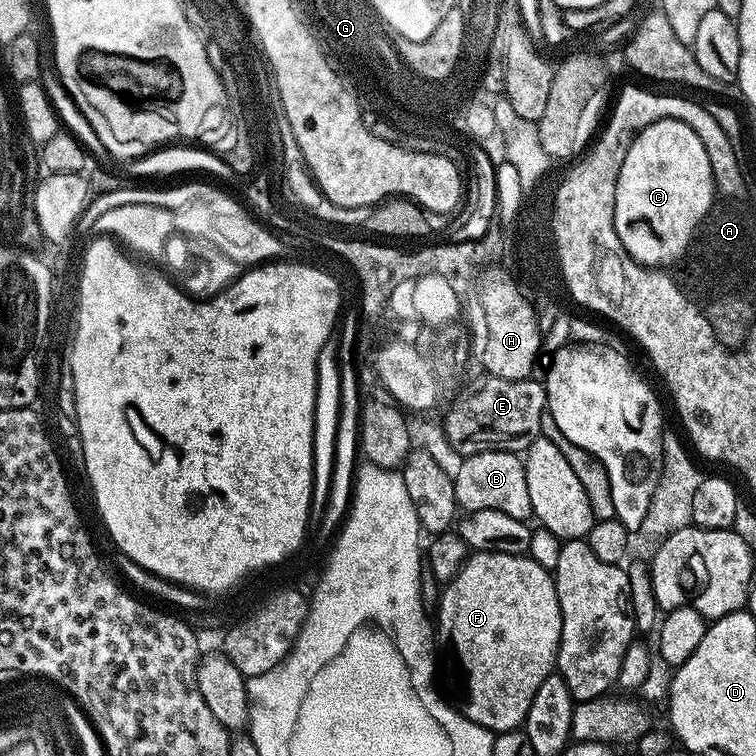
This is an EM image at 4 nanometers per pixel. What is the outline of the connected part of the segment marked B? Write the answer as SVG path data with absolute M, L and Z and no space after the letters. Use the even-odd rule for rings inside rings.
M479 452L463 457L462 466L454 480L456 503L465 513L474 510L502 510L510 518L525 522L533 519L530 490L526 486L523 459L514 452Z

